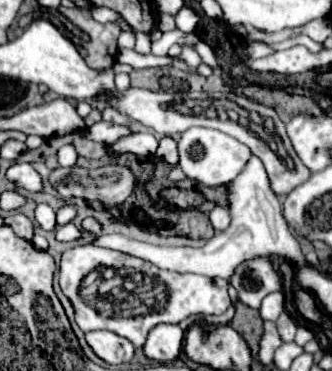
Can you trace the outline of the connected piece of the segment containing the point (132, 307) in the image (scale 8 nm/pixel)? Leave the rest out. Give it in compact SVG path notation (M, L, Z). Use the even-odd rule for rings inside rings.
M76 245L62 253L60 287L64 295L70 299L76 311L76 323L84 333L96 329L108 329L114 331L116 335L126 337L136 347L142 347L146 343L146 333L150 333L154 325L180 323L188 315L220 315L232 305L228 295L228 283L224 279L210 279L194 273L164 271L138 257L130 257L126 253L114 253L112 249L104 249L96 245Z

